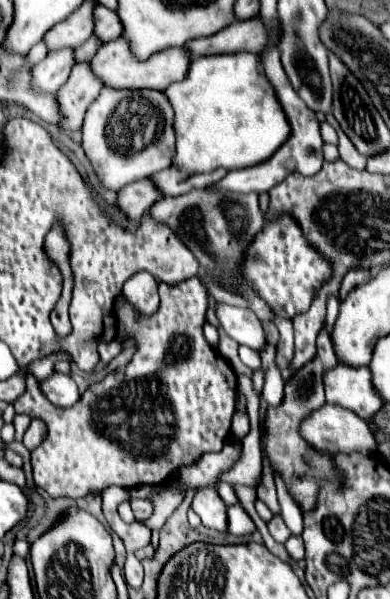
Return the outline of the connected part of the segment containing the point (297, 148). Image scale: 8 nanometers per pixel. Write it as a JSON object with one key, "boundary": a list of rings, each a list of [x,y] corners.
{"boundary":[[[269,41],[267,49],[263,53],[259,53],[259,57],[261,57],[261,65],[265,69],[265,75],[271,81],[271,85],[275,89],[275,95],[277,95],[277,99],[279,99],[285,115],[287,115],[287,121],[291,125],[291,135],[267,161],[263,161],[259,165],[253,165],[253,167],[247,167],[247,169],[229,171],[221,181],[213,183],[207,189],[227,189],[227,191],[233,191],[233,193],[265,193],[271,187],[279,185],[293,171],[297,171],[301,175],[315,175],[323,165],[323,151],[321,151],[323,139],[319,135],[319,121],[317,121],[315,113],[311,109],[307,109],[307,105],[303,105],[299,95],[291,89],[291,83],[287,81],[287,75],[283,73],[283,67],[281,67],[281,61],[279,61],[277,45],[273,41]]]}

